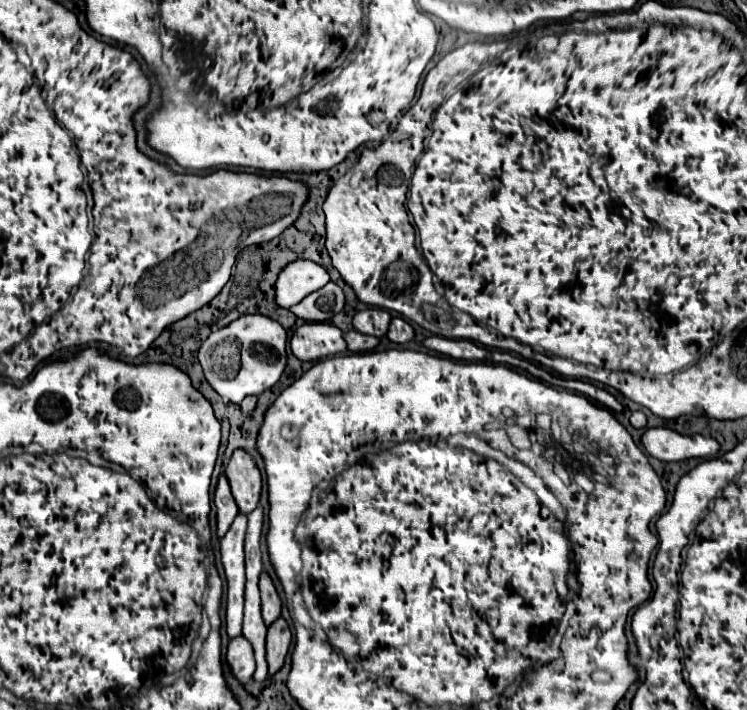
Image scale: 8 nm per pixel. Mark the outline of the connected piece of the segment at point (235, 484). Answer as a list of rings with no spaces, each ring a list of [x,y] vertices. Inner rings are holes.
[[[237,449],[225,467],[239,511],[251,513],[251,509],[259,505],[263,485],[263,477],[255,459],[245,449]]]

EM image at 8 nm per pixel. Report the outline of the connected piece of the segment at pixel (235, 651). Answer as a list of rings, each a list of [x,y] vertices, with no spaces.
[[[239,635],[239,637],[233,637],[229,641],[229,647],[227,647],[227,663],[233,671],[233,675],[241,681],[241,683],[247,683],[253,679],[253,673],[255,673],[255,657],[253,657],[253,649],[249,645],[249,641]]]

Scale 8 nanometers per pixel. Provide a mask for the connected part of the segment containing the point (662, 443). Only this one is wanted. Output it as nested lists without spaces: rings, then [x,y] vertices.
[[[667,427],[647,429],[641,437],[645,451],[659,461],[683,461],[691,457],[713,457],[719,451],[719,443],[713,437],[681,435]]]

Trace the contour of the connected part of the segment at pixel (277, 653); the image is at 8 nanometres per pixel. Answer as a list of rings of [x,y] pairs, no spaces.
[[[283,617],[269,625],[267,633],[267,661],[269,661],[269,675],[277,673],[285,661],[285,655],[291,645],[291,631]]]

